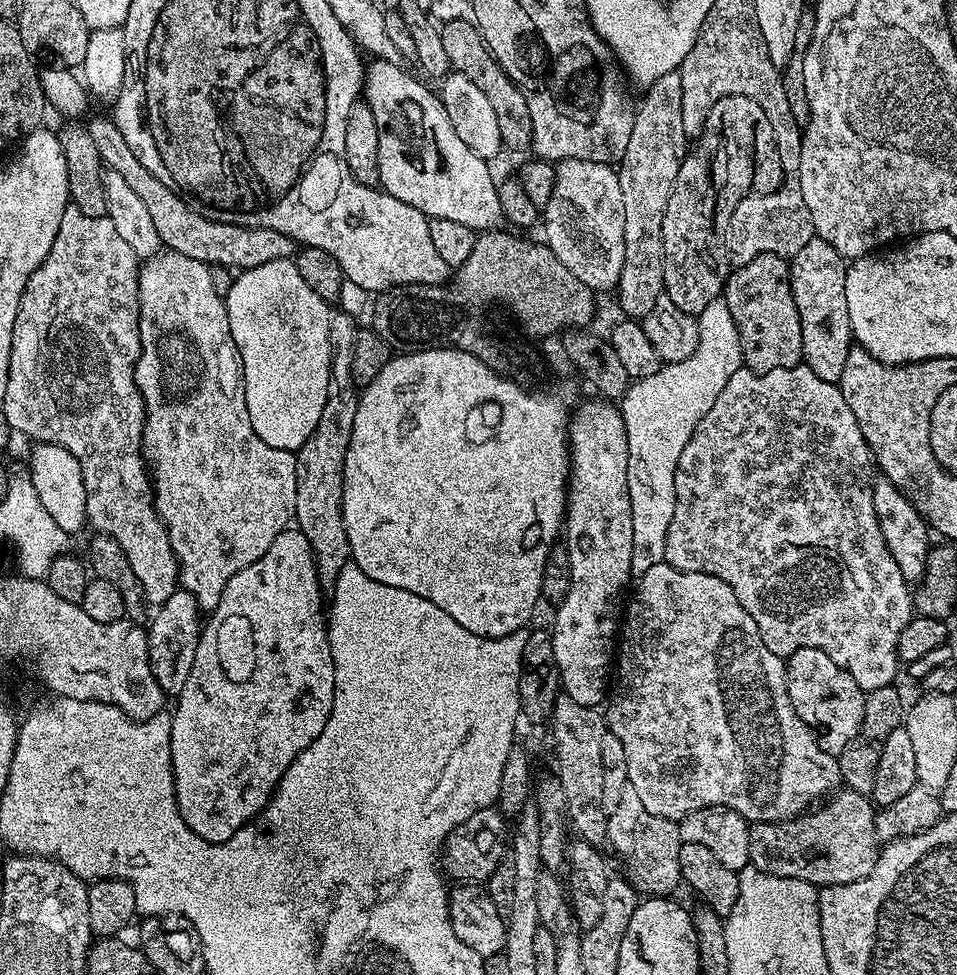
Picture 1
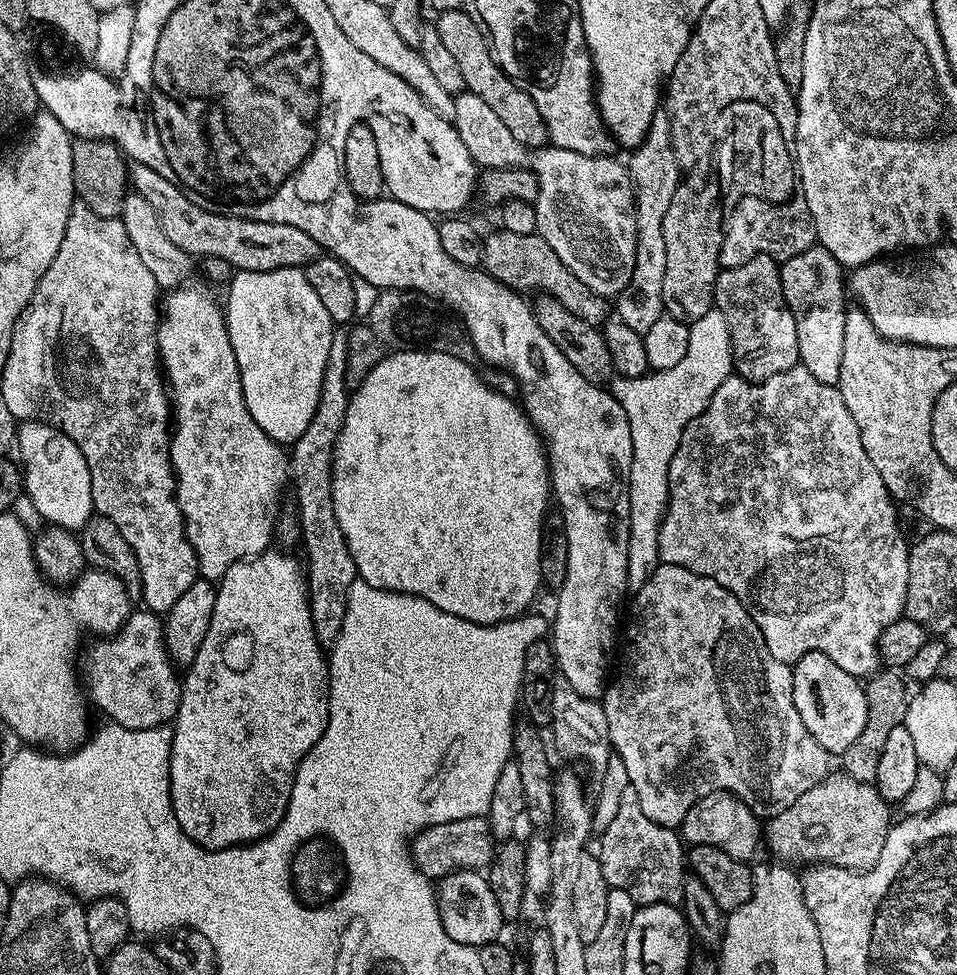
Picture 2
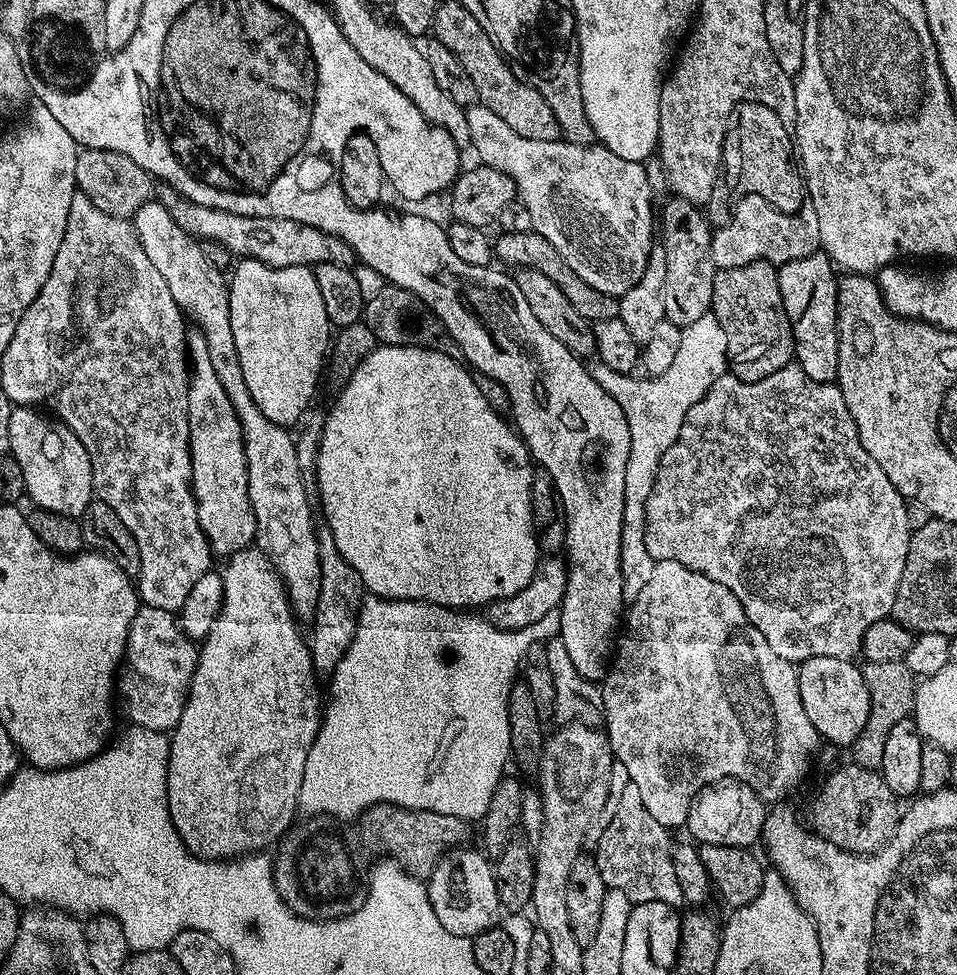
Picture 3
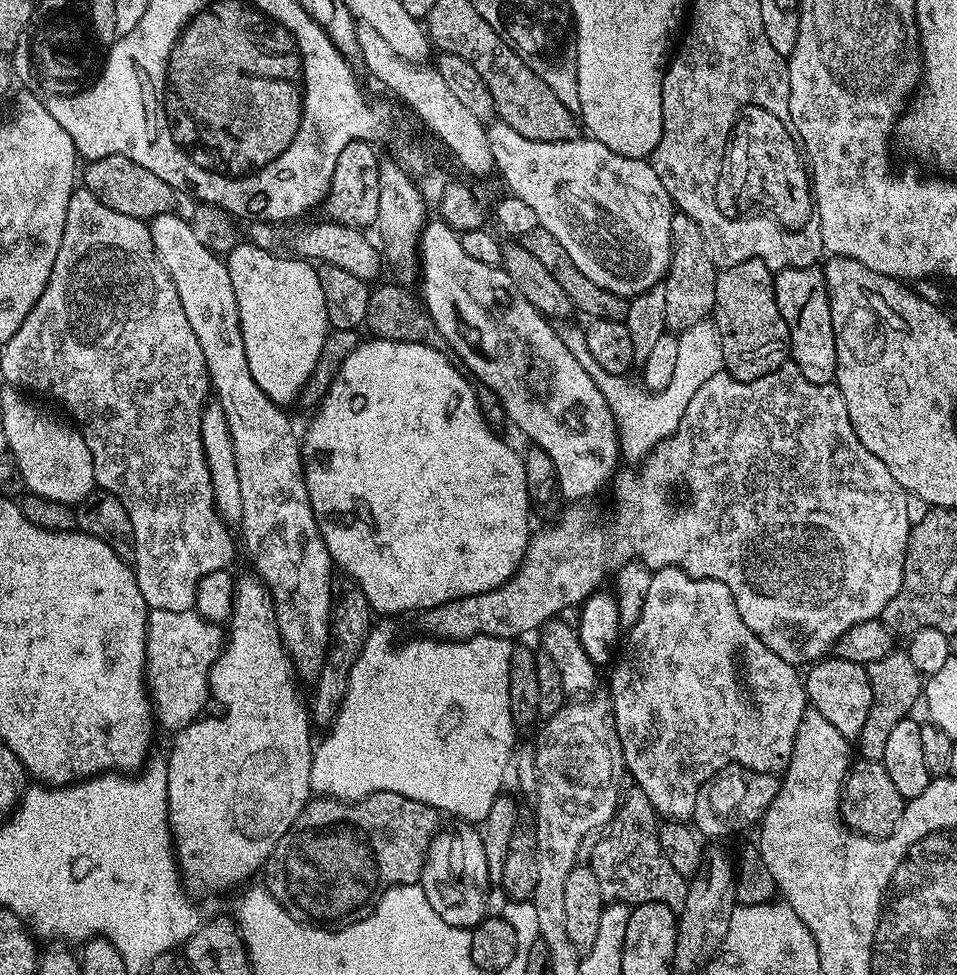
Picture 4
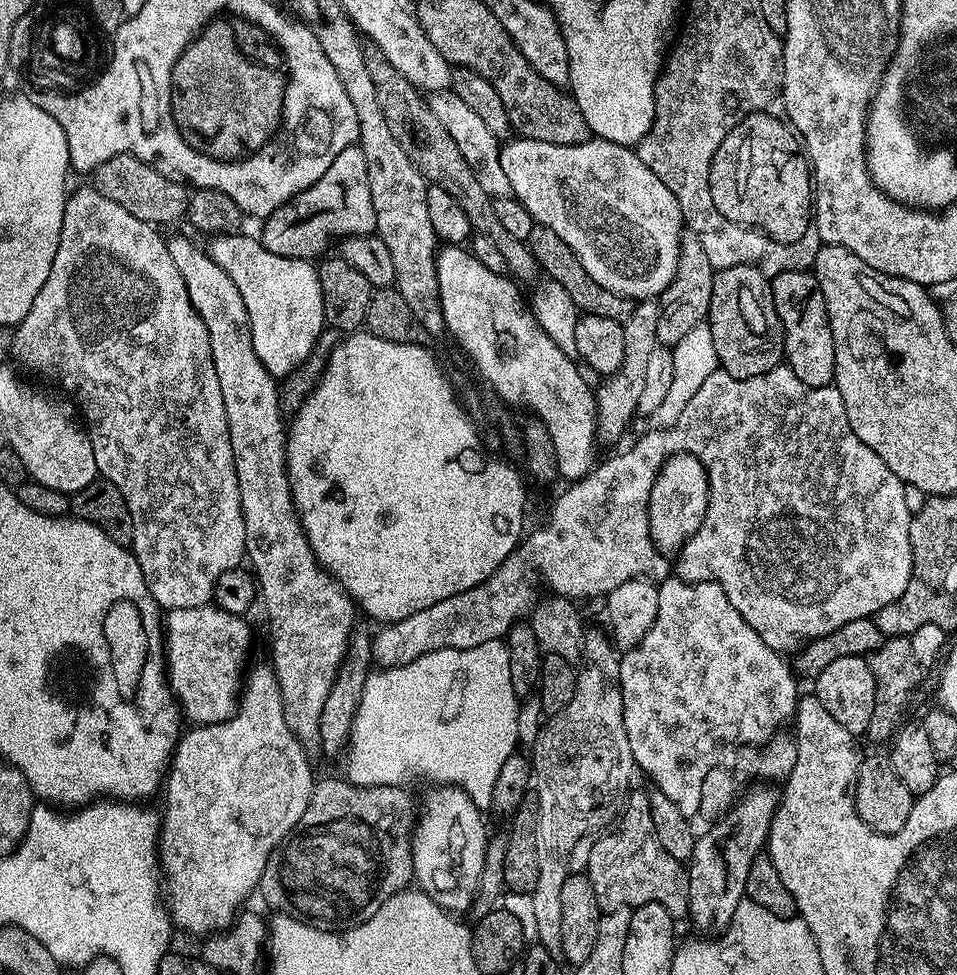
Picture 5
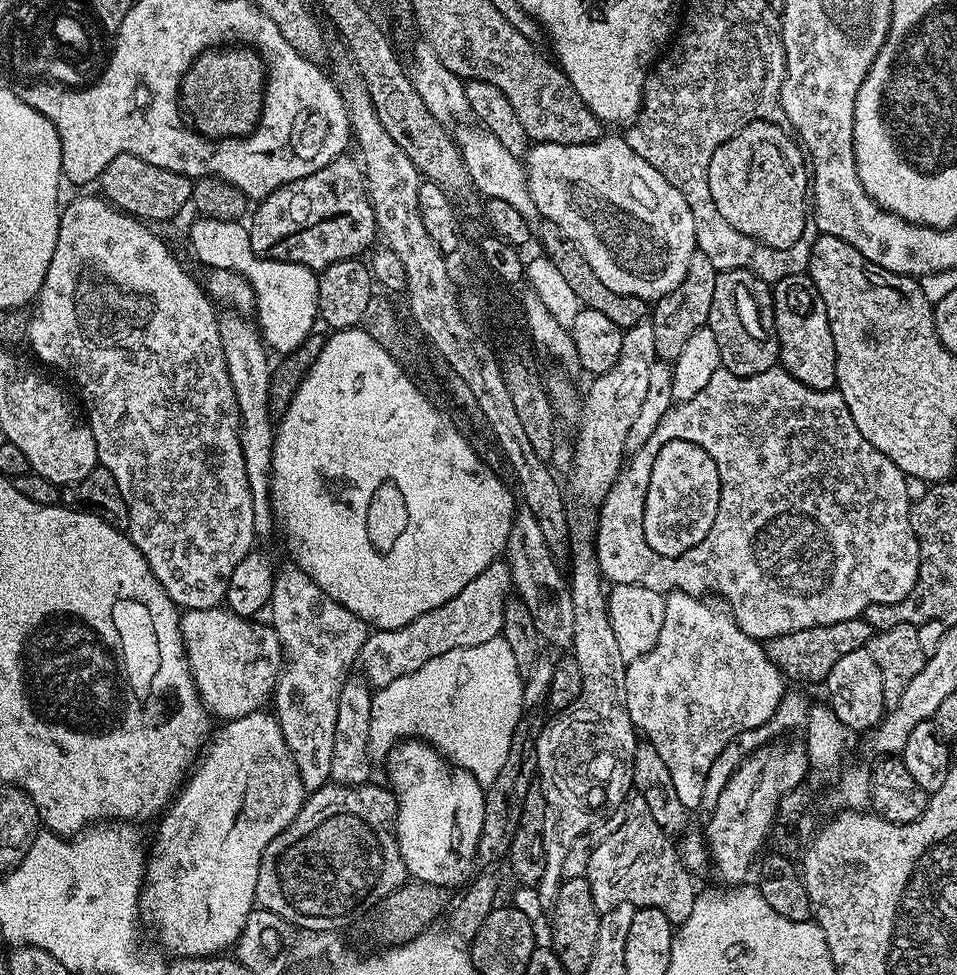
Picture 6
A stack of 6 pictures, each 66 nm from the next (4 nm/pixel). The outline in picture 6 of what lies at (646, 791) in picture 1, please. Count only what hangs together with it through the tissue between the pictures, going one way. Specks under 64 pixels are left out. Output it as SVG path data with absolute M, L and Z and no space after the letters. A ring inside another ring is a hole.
M679 590L669 591L667 593L664 605L666 614L662 622L662 630L658 634L658 642L646 654L633 656L627 661L628 669L626 670L626 710L632 719L632 727L647 743L652 744L654 750L661 755L667 770L670 772L671 781L674 782L674 789L678 793L683 806L689 810L698 809L703 805L702 790L706 786L706 774L718 758L720 751L725 748L731 740L739 738L743 732L754 730L762 726L778 710L778 706L784 701L786 695L786 681L784 675L774 666L774 662L768 657L765 645L759 640L755 640L750 634L746 634L738 626L738 622L732 613L723 607L715 608L712 604L707 604L704 600L699 600L699 595L692 592L681 592Z

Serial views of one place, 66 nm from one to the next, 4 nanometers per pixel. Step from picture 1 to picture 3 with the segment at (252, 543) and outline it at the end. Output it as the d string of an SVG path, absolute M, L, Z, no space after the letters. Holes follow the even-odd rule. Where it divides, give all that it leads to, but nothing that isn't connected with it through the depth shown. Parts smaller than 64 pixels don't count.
M198 330L187 333L190 357L188 381L188 441L192 459L192 493L196 499L198 522L217 557L227 558L249 547L256 538L256 523L248 497L248 471L244 435L222 382L214 374L206 338Z

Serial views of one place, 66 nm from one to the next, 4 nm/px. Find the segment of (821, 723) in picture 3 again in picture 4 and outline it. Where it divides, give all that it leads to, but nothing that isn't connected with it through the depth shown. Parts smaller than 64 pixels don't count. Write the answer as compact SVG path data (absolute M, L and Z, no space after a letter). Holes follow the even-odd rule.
M821 658L815 661L807 672L803 681L809 705L816 708L818 714L822 714L822 718L827 718L834 725L837 737L859 736L862 726L866 723L866 714L870 714L872 705L867 667L835 658Z

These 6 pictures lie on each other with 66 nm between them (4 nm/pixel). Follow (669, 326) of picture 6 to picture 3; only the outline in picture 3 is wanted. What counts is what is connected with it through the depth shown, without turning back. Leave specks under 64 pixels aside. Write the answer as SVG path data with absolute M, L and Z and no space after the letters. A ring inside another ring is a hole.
M687 198L682 204L676 204L673 199L669 199L664 208L664 225L661 223L658 228L659 239L664 239L662 247L666 254L666 319L671 324L681 326L695 322L697 318L702 318L702 314L712 311L714 274L718 271L716 263L712 261L713 225L707 215L700 220L701 216L696 216L700 208L692 212L697 205L693 204L691 208L688 208L690 203Z

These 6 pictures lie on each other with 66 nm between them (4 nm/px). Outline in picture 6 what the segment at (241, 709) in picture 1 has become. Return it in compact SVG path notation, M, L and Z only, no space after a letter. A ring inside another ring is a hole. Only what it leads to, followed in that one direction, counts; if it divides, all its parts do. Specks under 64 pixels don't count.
M261 710L251 712L245 716L239 716L237 720L229 720L223 725L220 733L213 735L207 741L206 747L201 751L190 775L185 779L182 787L177 791L175 800L163 813L159 821L160 829L156 832L156 841L151 841L150 855L144 865L144 886L140 890L140 914L145 921L152 923L156 936L164 948L169 948L176 958L186 956L214 956L224 954L235 945L236 939L242 934L246 926L246 918L252 913L256 904L256 887L258 886L258 866L262 862L262 854L282 830L294 822L294 818L300 813L300 808L306 799L306 789L302 778L298 774L298 766L294 762L294 754L290 754L290 746L286 744L286 738L280 729L280 723L276 721L271 711Z

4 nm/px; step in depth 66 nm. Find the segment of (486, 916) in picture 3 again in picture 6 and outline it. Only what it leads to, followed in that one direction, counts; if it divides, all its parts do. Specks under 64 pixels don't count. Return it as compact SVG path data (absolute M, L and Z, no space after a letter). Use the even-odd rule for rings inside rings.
M409 738L396 745L386 757L388 763L388 776L392 793L396 796L396 837L398 838L398 846L402 850L402 862L406 862L406 870L409 877L413 881L421 884L433 884L436 888L445 890L451 889L451 884L456 883L460 878L460 864L472 864L476 847L478 846L478 838L482 834L482 818L484 817L484 793L485 789L474 779L465 768L457 768L449 761L445 760L439 752L430 744L425 744L424 741L415 738Z

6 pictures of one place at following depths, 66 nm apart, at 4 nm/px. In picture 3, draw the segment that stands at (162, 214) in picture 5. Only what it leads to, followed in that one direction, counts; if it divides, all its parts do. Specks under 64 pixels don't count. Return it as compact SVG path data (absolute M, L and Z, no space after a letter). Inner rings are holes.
M85 148L77 151L74 174L76 175L78 191L86 198L90 198L90 202L94 202L94 206L98 206L98 210L102 210L102 214L123 216L125 218L135 217L138 209L147 204L154 196L154 188L152 192L153 177L149 176L146 170L142 170L142 166L138 166L138 162L134 162L130 158L126 158L126 154L118 154L114 150Z

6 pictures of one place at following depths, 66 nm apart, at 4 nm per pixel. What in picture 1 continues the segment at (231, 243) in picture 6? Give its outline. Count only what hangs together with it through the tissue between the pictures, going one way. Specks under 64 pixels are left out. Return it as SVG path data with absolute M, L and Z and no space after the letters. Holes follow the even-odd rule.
M279 260L278 262L266 262L262 266L245 268L235 277L233 286L226 297L228 305L228 317L230 318L230 334L236 343L236 349L240 355L240 370L244 373L244 397L246 398L246 410L250 414L250 426L254 426L254 434L266 442L266 446L274 446L278 450L286 450L295 453L314 434L314 426L318 426L318 418L322 418L322 406L326 406L326 390L330 386L330 362L332 361L332 347L330 346L330 322L334 315L329 301L318 298L310 286L298 274L298 266L292 260Z

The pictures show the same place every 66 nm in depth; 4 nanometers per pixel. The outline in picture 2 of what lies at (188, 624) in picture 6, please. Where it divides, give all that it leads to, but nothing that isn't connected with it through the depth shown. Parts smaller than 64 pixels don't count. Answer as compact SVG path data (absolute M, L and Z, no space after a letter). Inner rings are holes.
M151 610L143 611L133 611L111 639L97 639L97 644L88 652L88 661L82 664L87 699L95 707L97 704L102 711L108 712L107 719L111 723L130 730L167 725L175 721L180 705L182 680L178 672L176 676L177 665L168 655L168 647L164 644L161 617Z

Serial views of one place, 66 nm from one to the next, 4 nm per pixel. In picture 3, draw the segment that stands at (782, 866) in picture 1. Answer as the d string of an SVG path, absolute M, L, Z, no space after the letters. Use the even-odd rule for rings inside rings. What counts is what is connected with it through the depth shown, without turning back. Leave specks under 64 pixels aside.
M851 762L845 764L845 768L829 774L828 781L813 798L807 823L811 831L834 846L857 854L872 854L892 839L900 824L902 804L877 769L863 768Z

